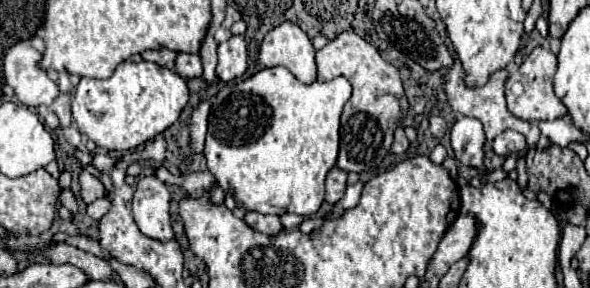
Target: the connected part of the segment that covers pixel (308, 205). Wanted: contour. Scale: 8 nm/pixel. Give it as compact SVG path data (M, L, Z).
M275 66L275 68L265 68L261 72L257 72L255 76L243 80L243 82L229 82L225 84L217 96L213 98L211 104L211 114L209 114L209 130L207 130L207 140L205 140L205 158L207 158L207 168L209 172L217 178L217 182L221 184L223 190L229 190L237 202L239 208L243 210L253 210L259 214L299 214L299 216L315 216L315 212L321 208L323 204L323 194L325 194L325 178L329 174L329 170L335 166L337 162L337 152L339 152L339 118L343 112L345 102L351 98L351 84L347 82L347 78L335 78L331 82L313 82L311 86L303 86L287 68L283 66Z

